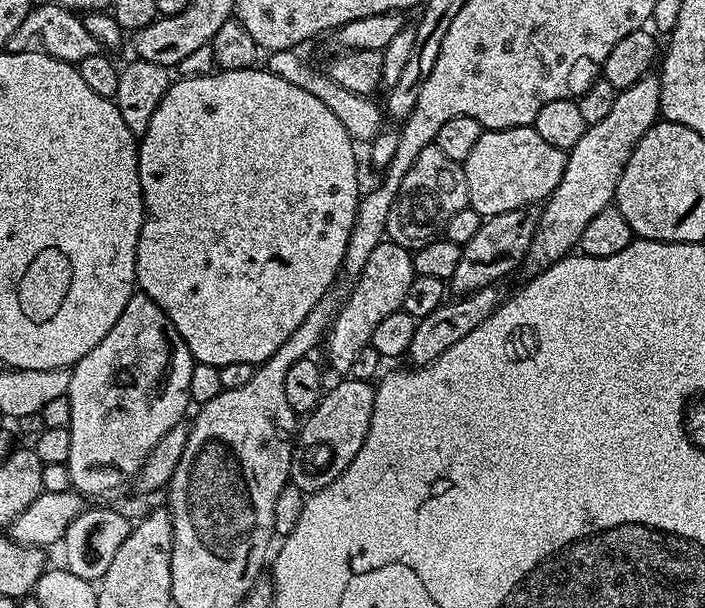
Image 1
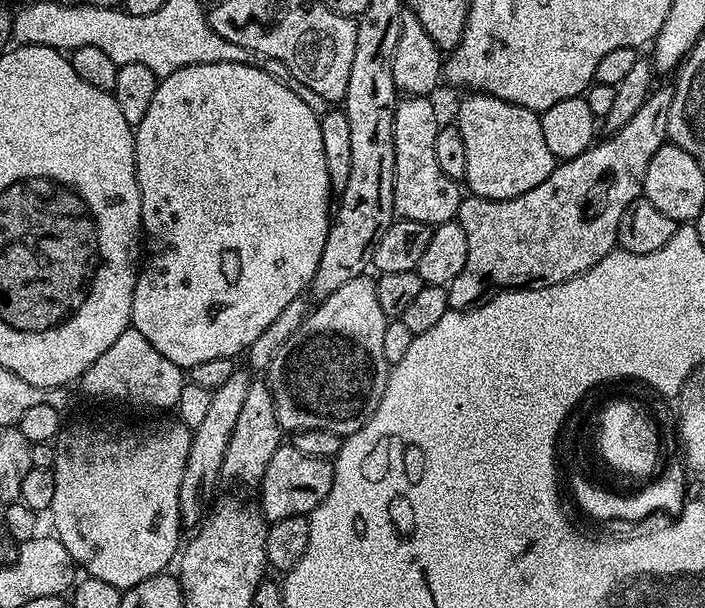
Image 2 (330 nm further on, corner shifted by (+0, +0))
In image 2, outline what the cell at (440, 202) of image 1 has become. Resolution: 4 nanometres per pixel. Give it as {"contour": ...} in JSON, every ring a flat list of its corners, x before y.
{"contour":[[427,96,397,99,394,110,394,206,397,217,435,226,457,219,462,188,457,181,442,174,442,166,438,166,434,142,442,119,432,102]]}

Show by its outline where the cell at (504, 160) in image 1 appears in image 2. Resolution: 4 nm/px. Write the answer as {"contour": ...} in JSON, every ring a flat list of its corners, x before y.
{"contour":[[468,94,456,108,454,123,466,145,467,191,487,200,509,200,534,190,557,166,556,157,546,147,539,115,502,98,483,94]]}

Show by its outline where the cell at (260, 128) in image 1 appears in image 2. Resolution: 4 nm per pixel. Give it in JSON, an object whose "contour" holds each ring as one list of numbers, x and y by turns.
{"contour":[[195,64,174,70,174,74,163,77,157,83,150,110,146,110,146,118,135,125,140,222,149,256,145,264,143,261,136,278,131,327,136,328,142,338,146,338,146,342,158,350,158,354,170,358,170,362,174,362,181,370,190,370,198,366,198,362,210,362,210,358,236,358,239,352,240,355,247,353,254,338,258,338,258,334,262,334,262,330,266,330,270,322,274,322,274,318,278,318,278,314,290,306,290,302,301,299,314,278,330,225,330,208,328,210,324,205,324,196,332,196,334,192,330,174,324,169,326,153,320,133,321,117,314,109,312,104,302,102,298,94,286,90,282,82,249,64]]}

